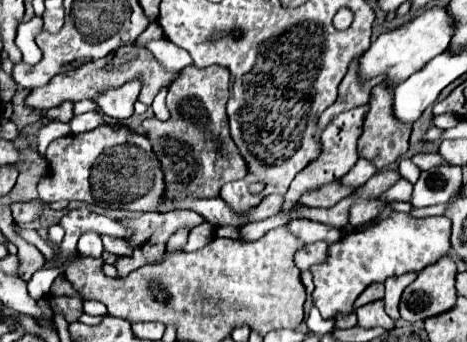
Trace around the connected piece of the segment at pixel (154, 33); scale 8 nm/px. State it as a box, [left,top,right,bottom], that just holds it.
[135,22,164,47]

